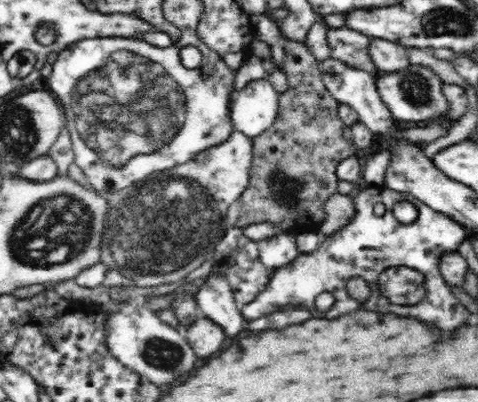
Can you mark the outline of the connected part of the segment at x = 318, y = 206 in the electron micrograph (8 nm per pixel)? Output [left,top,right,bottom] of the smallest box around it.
[226,38,356,232]

